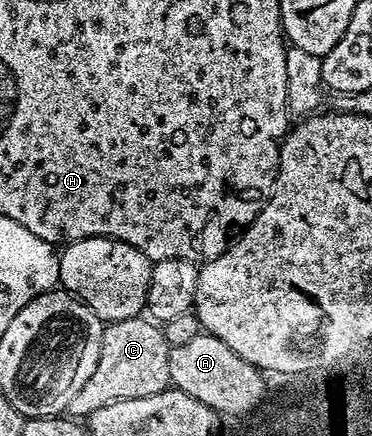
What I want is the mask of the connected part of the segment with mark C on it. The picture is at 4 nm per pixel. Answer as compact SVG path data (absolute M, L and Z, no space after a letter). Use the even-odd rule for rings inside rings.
M142 315L128 320L110 321L103 329L97 370L93 370L89 382L85 382L81 390L77 390L73 402L69 402L67 412L75 418L87 418L98 407L108 406L109 403L160 394L171 384L169 356L170 347L158 323Z

